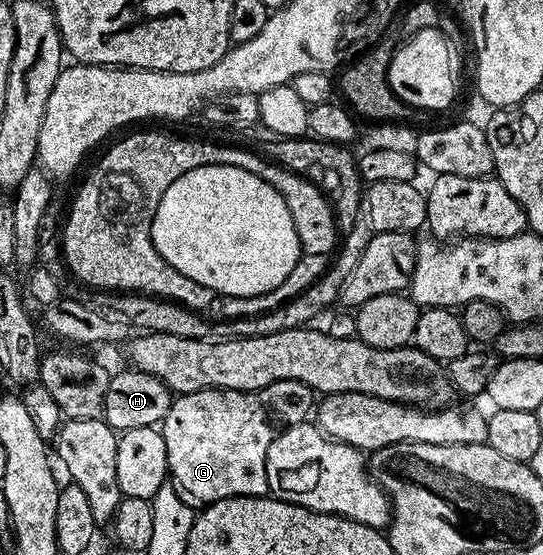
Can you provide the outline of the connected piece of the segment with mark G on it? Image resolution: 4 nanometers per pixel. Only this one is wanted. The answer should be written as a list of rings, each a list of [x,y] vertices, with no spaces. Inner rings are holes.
[[[279,379],[261,391],[195,391],[176,395],[162,424],[170,485],[193,509],[223,499],[251,499],[269,494],[266,453],[274,428],[268,418],[275,409],[285,424],[303,423],[313,414],[314,392],[302,381]]]

